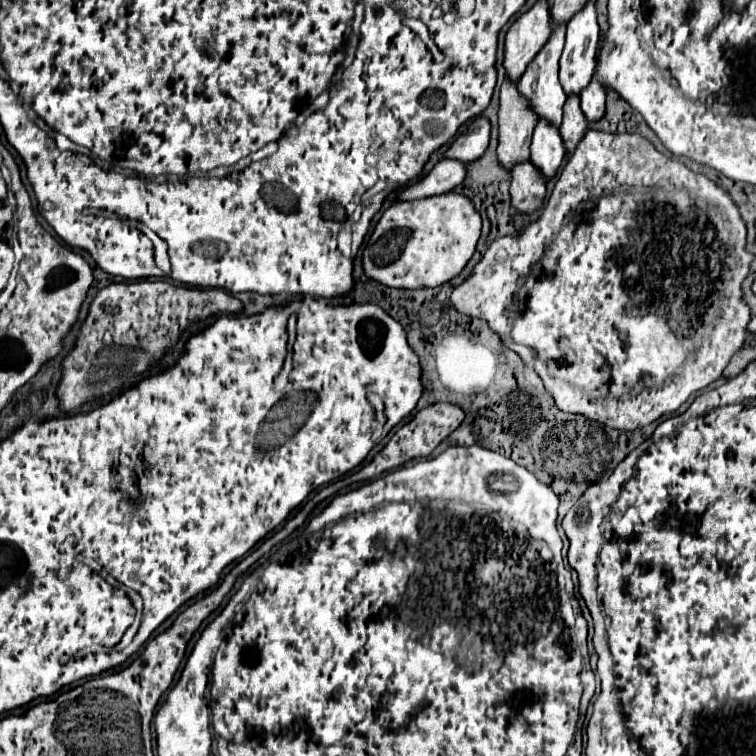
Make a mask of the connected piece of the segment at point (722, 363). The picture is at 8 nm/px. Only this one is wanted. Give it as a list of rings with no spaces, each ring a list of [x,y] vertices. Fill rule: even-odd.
[[[586,130],[584,138],[576,146],[574,154],[564,164],[562,174],[560,174],[552,194],[548,196],[540,218],[530,222],[521,234],[496,238],[490,244],[490,248],[486,250],[486,254],[482,256],[482,260],[476,264],[474,274],[462,286],[454,288],[454,292],[450,296],[454,308],[460,314],[488,322],[490,330],[500,336],[502,344],[506,348],[514,350],[526,366],[532,366],[536,370],[536,374],[542,378],[542,382],[546,384],[546,390],[552,394],[556,406],[562,412],[582,414],[590,420],[598,420],[616,430],[644,428],[644,426],[656,422],[660,416],[676,412],[690,398],[690,394],[710,386],[712,382],[716,382],[722,376],[730,358],[744,346],[744,342],[748,338],[746,326],[750,322],[750,306],[744,302],[742,282],[746,280],[746,276],[750,272],[750,262],[754,260],[754,254],[750,254],[746,250],[746,222],[742,220],[742,216],[738,212],[738,204],[730,198],[730,194],[724,188],[720,188],[706,176],[695,172],[685,175],[682,170],[688,170],[686,166],[682,166],[680,162],[671,157],[666,157],[668,156],[660,154],[640,134],[608,134],[602,130]],[[675,170],[681,170],[680,174],[670,177],[670,172]],[[672,248],[678,250],[678,258],[668,258],[668,252],[672,254]],[[726,300],[730,300],[732,310],[736,306],[736,316],[732,312],[732,316],[728,316],[726,322],[720,322],[720,318],[724,316],[722,306]],[[508,330],[512,330],[510,338],[514,342],[508,340]],[[524,346],[534,348],[540,354],[540,358],[536,358],[536,354],[532,354],[532,350],[528,350]]]

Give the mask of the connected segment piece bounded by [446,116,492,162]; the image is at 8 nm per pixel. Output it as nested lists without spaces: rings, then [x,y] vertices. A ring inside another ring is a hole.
[[[480,116],[470,122],[468,130],[460,134],[454,144],[448,148],[446,158],[456,158],[462,162],[472,162],[484,154],[490,142],[490,120]]]

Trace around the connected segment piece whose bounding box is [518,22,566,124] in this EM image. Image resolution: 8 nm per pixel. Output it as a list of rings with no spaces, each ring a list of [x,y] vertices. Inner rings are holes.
[[[562,22],[554,24],[548,42],[540,50],[540,54],[536,54],[536,58],[532,58],[532,62],[528,64],[528,70],[518,80],[518,90],[522,92],[522,96],[526,96],[532,102],[534,112],[538,112],[540,118],[550,120],[552,124],[562,122],[562,106],[566,102],[566,94],[564,94],[560,80],[558,80],[558,58],[564,48],[564,34],[566,34],[566,24],[562,24]]]

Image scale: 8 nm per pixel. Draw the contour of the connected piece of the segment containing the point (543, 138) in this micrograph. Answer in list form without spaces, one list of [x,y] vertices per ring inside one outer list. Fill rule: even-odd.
[[[538,122],[532,136],[530,160],[546,174],[546,178],[552,178],[560,168],[564,154],[566,150],[564,138],[560,138],[560,128],[548,126],[548,122]]]

